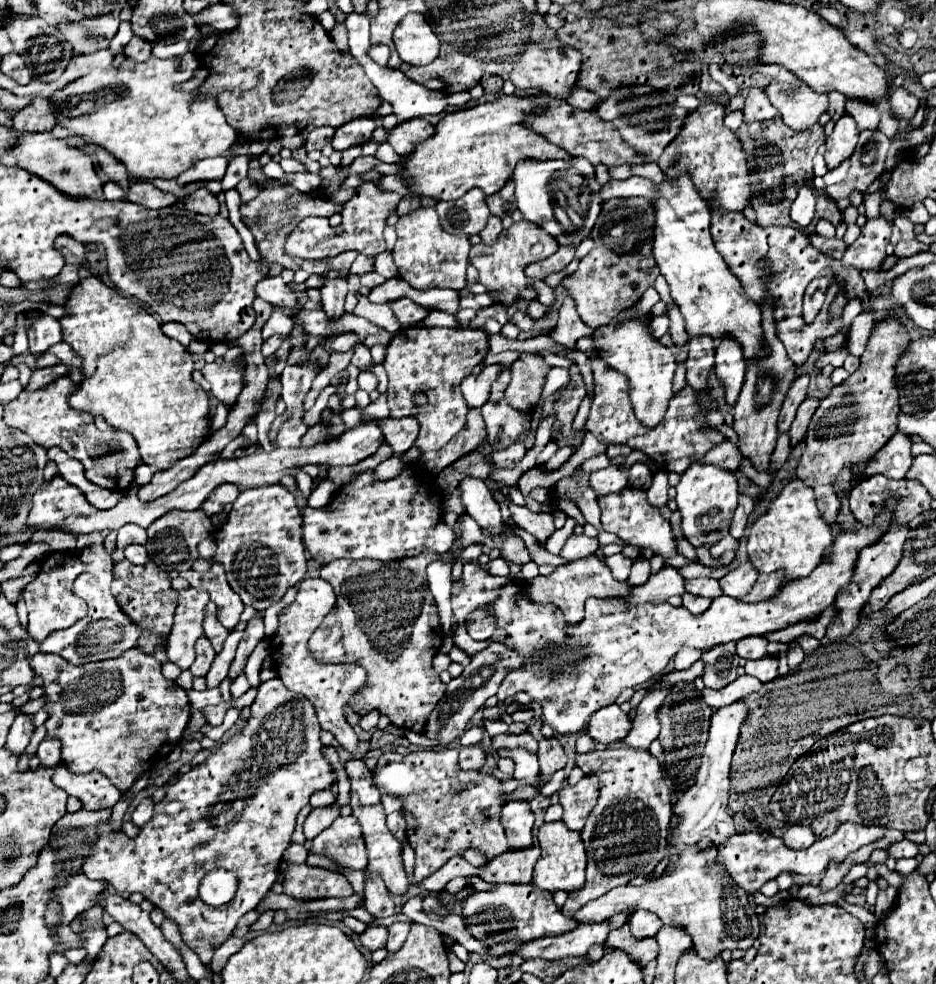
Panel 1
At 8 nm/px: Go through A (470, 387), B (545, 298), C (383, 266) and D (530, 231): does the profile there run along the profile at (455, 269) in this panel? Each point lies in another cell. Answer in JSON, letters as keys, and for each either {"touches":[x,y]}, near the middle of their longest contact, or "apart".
{"A":"apart","B":"apart","C":{"touches":[396,265]},"D":{"touches":[469,255]}}

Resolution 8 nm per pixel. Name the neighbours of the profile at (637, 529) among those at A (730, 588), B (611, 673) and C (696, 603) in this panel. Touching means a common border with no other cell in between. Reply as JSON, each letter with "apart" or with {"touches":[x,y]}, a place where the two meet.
{"A":"apart","B":"apart","C":"apart"}

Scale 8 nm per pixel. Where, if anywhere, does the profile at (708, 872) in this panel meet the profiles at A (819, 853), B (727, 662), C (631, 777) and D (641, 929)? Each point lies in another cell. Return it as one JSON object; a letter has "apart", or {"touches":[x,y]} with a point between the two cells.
{"A":{"touches":[726,872]},"B":"apart","C":{"touches":[597,897]},"D":{"touches":[650,911]}}

